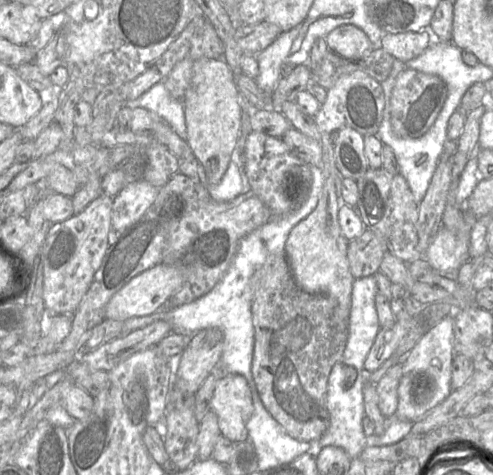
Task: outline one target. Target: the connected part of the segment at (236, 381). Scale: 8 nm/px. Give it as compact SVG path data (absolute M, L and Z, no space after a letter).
M243 376L218 377L211 407L223 436L235 443L248 439L247 421L253 412L253 404L250 386Z

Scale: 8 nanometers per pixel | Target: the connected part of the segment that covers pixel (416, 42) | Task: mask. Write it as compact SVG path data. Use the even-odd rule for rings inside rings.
M426 32L383 33L382 48L394 59L407 62L424 52L430 45Z

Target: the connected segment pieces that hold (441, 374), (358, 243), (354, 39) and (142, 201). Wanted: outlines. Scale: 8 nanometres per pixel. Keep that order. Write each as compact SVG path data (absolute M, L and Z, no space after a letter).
M447 316L419 339L403 361L396 416L415 422L443 402L453 391L451 386L453 359L453 319Z
M371 229L348 241L347 258L354 279L375 275L385 252L387 244L384 238Z
M339 25L326 36L329 50L349 59L359 60L368 56L374 47L366 33L355 25Z
M147 181L127 184L113 199L111 231L123 233L136 223L155 201L160 187Z

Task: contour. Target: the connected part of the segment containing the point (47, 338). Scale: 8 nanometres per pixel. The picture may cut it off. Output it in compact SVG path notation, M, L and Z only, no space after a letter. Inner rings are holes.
M44 310L41 317L41 338L34 353L47 353L57 346L69 334L72 325L70 314L49 313Z

